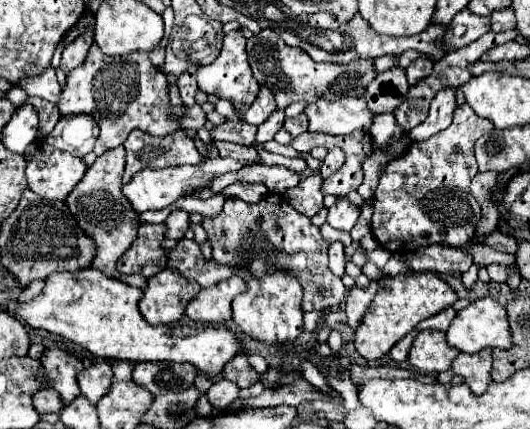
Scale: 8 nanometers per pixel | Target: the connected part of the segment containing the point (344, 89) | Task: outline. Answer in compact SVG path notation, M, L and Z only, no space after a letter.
M263 29L259 35L247 41L247 55L251 71L259 85L265 85L275 95L277 107L285 109L295 101L311 103L319 97L339 99L339 97L361 97L365 87L375 79L373 61L351 61L349 65L335 65L335 63L315 63L303 49L289 47L273 29Z

